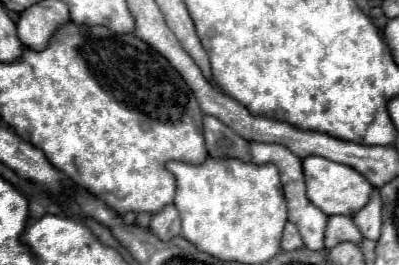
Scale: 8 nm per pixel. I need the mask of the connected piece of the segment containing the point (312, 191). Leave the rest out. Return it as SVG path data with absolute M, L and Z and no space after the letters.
M319 155L305 157L301 165L307 185L307 199L325 215L355 215L355 211L359 211L359 207L363 207L363 203L367 203L371 197L371 183L367 183L367 179L363 179L363 175L359 175L359 171L353 167L329 161Z

